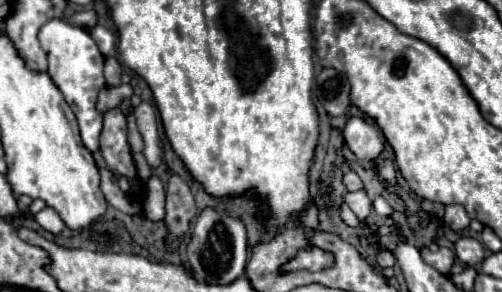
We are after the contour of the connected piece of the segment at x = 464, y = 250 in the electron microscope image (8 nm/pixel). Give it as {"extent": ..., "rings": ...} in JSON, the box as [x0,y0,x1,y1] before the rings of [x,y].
{"extent":[455,237,485,267],"rings":[[[461,237],[455,243],[455,255],[457,255],[457,259],[461,263],[465,263],[469,267],[475,267],[475,265],[479,265],[485,259],[485,249],[483,249],[483,245],[477,239]]]}

